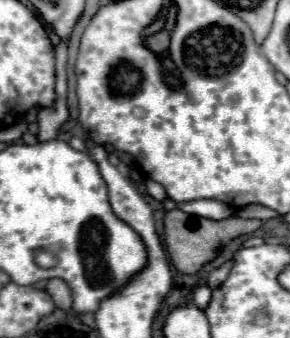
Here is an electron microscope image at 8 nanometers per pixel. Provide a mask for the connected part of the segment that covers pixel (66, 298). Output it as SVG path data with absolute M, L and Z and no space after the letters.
M58 277L50 279L46 285L46 291L54 297L58 309L70 309L72 307L72 291L70 291L68 283L64 283L62 279L58 279Z

